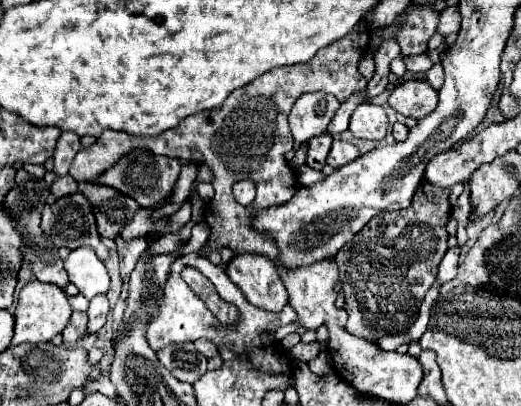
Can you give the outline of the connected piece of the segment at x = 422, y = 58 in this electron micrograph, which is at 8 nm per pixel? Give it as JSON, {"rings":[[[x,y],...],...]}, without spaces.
{"rings":[[[422,53],[418,57],[404,57],[404,63],[406,63],[406,69],[422,71],[422,73],[432,67],[432,61],[430,61],[430,57],[426,53]]]}

